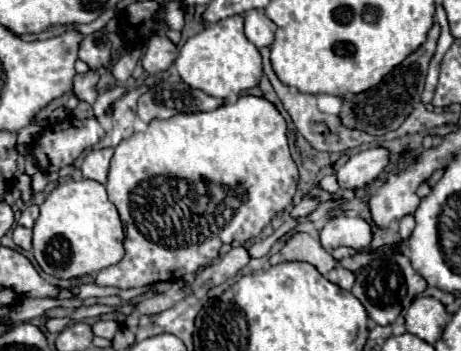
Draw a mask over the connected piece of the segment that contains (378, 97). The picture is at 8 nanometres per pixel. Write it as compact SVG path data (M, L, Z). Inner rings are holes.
M434 23L432 29L428 31L428 39L424 41L424 45L420 45L414 53L410 53L394 71L390 71L386 75L386 79L374 89L356 93L356 95L346 95L342 99L342 109L340 109L340 123L344 127L350 129L358 129L364 131L368 135L384 135L388 131L396 131L404 119L412 113L412 109L420 103L420 95L424 89L424 79L426 79L426 71L428 71L428 63L434 55L436 49L436 41L440 35L440 25ZM386 85L386 87L384 87Z

